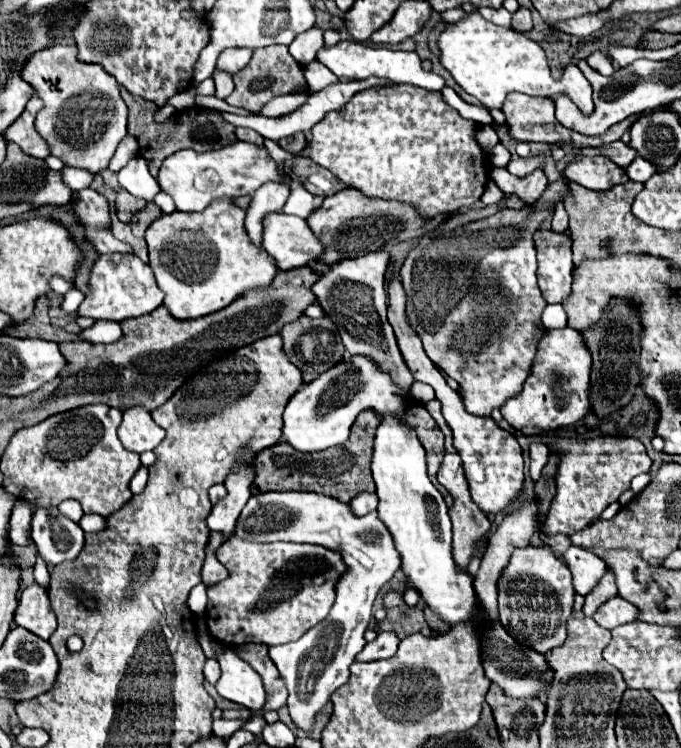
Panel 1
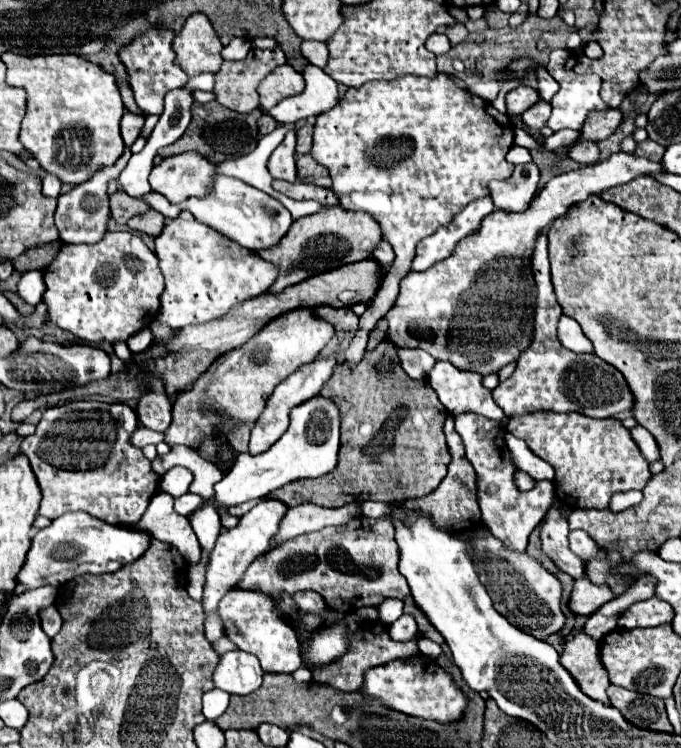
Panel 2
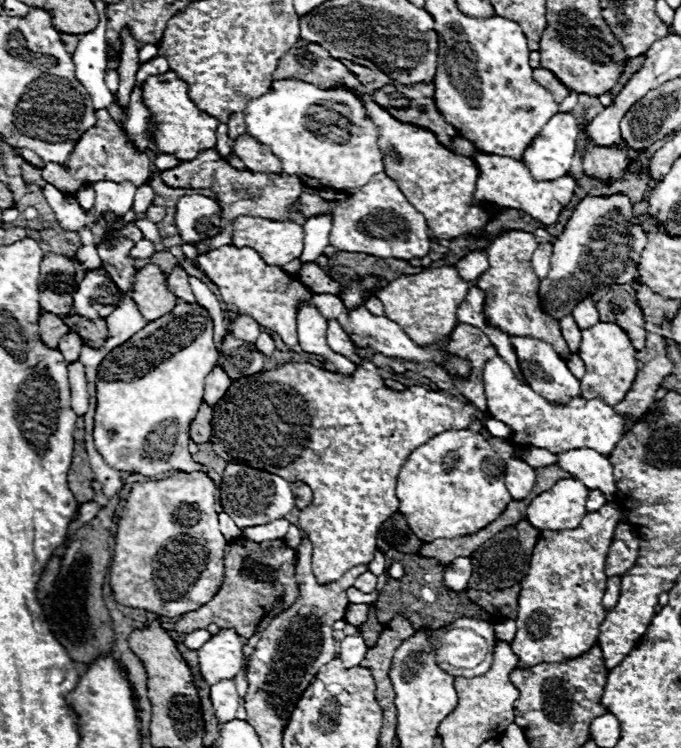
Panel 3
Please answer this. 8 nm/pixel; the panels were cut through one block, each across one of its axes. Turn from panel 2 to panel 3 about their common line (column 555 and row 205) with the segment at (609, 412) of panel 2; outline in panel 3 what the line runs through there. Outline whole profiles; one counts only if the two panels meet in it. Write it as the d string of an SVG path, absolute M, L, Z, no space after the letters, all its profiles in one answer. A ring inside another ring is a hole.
M384 172L372 176L366 186L344 190L336 202L326 202L320 198L320 190L304 188L298 196L294 208L302 212L304 218L330 214L332 216L332 232L330 244L344 252L364 252L376 258L396 258L396 260L412 260L424 258L430 254L432 240L428 238L428 226L424 216L406 202L398 184Z

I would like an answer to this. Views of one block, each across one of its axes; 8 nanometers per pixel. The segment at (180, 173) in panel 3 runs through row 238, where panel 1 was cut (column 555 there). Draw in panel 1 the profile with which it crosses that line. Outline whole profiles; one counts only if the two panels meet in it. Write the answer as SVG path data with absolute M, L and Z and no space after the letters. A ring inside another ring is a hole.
M558 202L556 210L554 210L554 218L552 218L552 230L554 232L564 232L568 228L568 220L564 218L564 204Z

